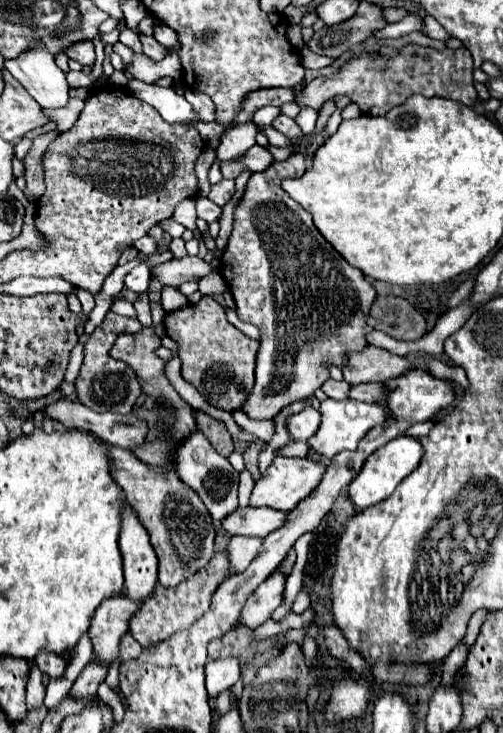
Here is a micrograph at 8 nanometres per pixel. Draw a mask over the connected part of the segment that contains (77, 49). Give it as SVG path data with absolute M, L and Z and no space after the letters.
M91 41L73 43L71 47L65 49L65 53L67 53L67 57L77 59L81 65L93 65L95 63L95 49L93 49Z

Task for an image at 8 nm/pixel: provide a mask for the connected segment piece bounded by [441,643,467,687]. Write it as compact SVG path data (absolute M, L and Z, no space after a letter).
M459 643L459 645L451 651L451 655L447 655L447 659L443 661L443 667L441 667L441 673L443 673L443 675L441 675L441 687L449 687L453 675L455 675L457 669L465 663L465 657L467 657L467 649L465 649L463 643Z

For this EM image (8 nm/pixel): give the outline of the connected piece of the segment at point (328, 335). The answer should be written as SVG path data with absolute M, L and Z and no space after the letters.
M309 145L293 151L285 161L273 161L267 171L253 173L249 177L245 193L235 209L233 233L221 255L221 275L237 303L239 319L261 331L255 387L241 407L247 417L255 421L275 419L291 403L311 397L315 389L329 379L325 363L343 367L345 353L367 347L365 335L373 331L367 325L367 315L371 303L375 301L375 289L365 281L365 275L359 269L343 261L343 257L323 239L323 235L319 235L311 215L289 195L285 195L285 191L281 191L283 179L303 175L307 149Z

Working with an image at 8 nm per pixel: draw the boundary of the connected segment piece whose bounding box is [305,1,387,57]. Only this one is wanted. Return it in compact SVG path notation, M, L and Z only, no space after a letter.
M363 1L357 9L357 13L333 27L323 27L313 33L313 37L305 43L313 53L327 55L327 57L341 57L345 51L349 51L353 45L363 43L369 39L377 29L385 27L383 9Z

